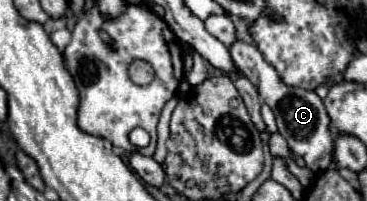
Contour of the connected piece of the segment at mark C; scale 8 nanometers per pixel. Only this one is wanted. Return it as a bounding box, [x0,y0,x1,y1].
[229,41,333,173]

